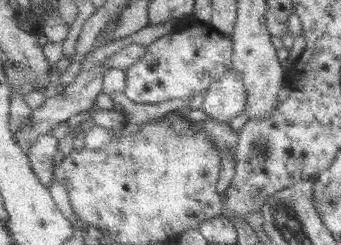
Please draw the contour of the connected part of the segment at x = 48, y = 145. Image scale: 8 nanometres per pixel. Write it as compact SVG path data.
M56 134L41 135L28 150L34 171L49 187L57 180L56 156L60 152L60 139Z

